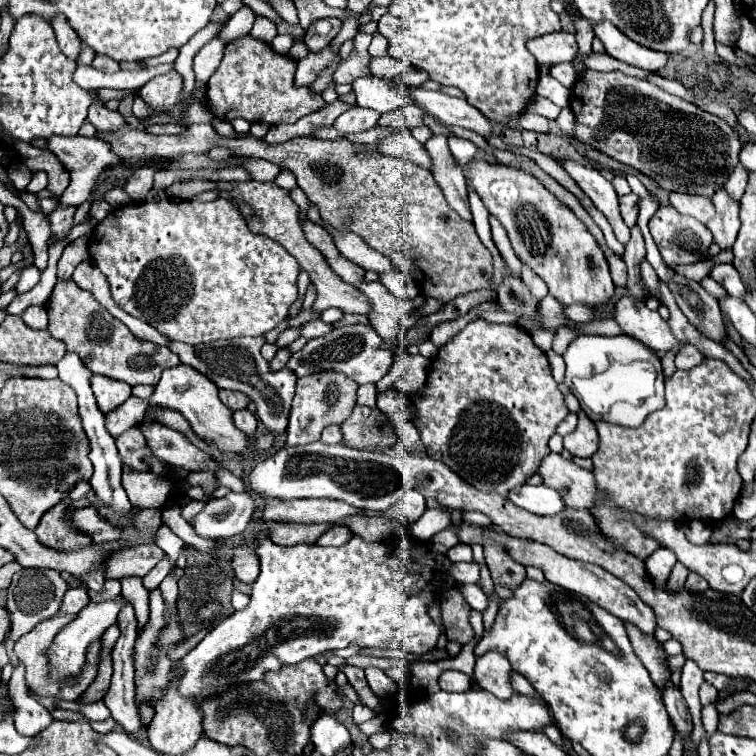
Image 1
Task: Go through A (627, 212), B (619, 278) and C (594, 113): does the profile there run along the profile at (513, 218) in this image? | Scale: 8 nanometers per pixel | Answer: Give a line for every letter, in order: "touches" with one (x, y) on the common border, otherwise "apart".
A: apart
B: touches (609, 271)
C: apart

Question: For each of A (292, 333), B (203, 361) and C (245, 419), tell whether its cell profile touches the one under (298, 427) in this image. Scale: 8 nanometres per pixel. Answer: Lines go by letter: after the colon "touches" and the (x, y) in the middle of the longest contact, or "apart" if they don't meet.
A: apart
B: touches (291, 403)
C: apart

